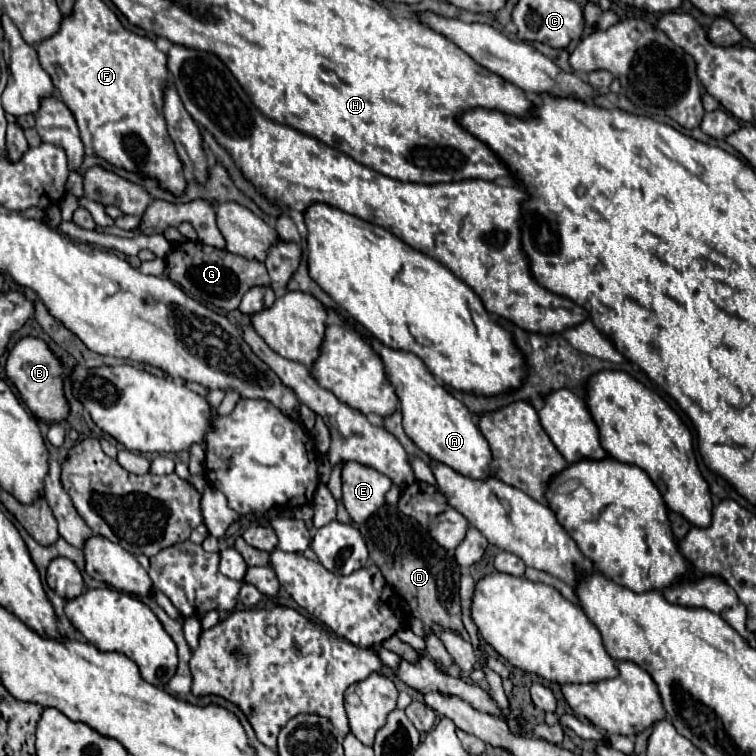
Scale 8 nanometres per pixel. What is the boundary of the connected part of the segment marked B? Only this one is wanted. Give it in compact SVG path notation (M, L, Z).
M25 336L25 338L17 340L17 344L11 348L11 352L7 356L7 364L5 364L7 378L19 390L27 408L33 412L33 416L37 420L47 422L47 424L61 422L69 416L69 402L65 398L63 380L61 380L63 370L65 370L63 362L49 350L45 340L35 338L35 336Z

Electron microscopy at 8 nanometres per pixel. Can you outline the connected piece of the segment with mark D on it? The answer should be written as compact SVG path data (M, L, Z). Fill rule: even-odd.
M381 506L377 514L367 520L367 528L369 560L383 572L385 580L397 590L397 594L407 600L413 616L433 632L453 630L469 640L469 634L461 622L461 570L459 564L455 564L455 558L445 548L441 548L417 520L401 514L393 506Z

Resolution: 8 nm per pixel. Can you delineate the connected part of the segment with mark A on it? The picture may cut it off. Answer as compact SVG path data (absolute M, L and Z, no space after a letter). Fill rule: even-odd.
M375 338L369 340L369 344L373 352L383 360L385 376L395 388L401 404L405 434L425 454L437 458L437 462L453 466L453 470L457 470L459 474L473 474L473 478L477 478L477 474L493 474L493 470L489 470L489 444L477 430L477 422L473 414L465 408L465 404L457 400L451 392L447 392L415 354L387 348Z

